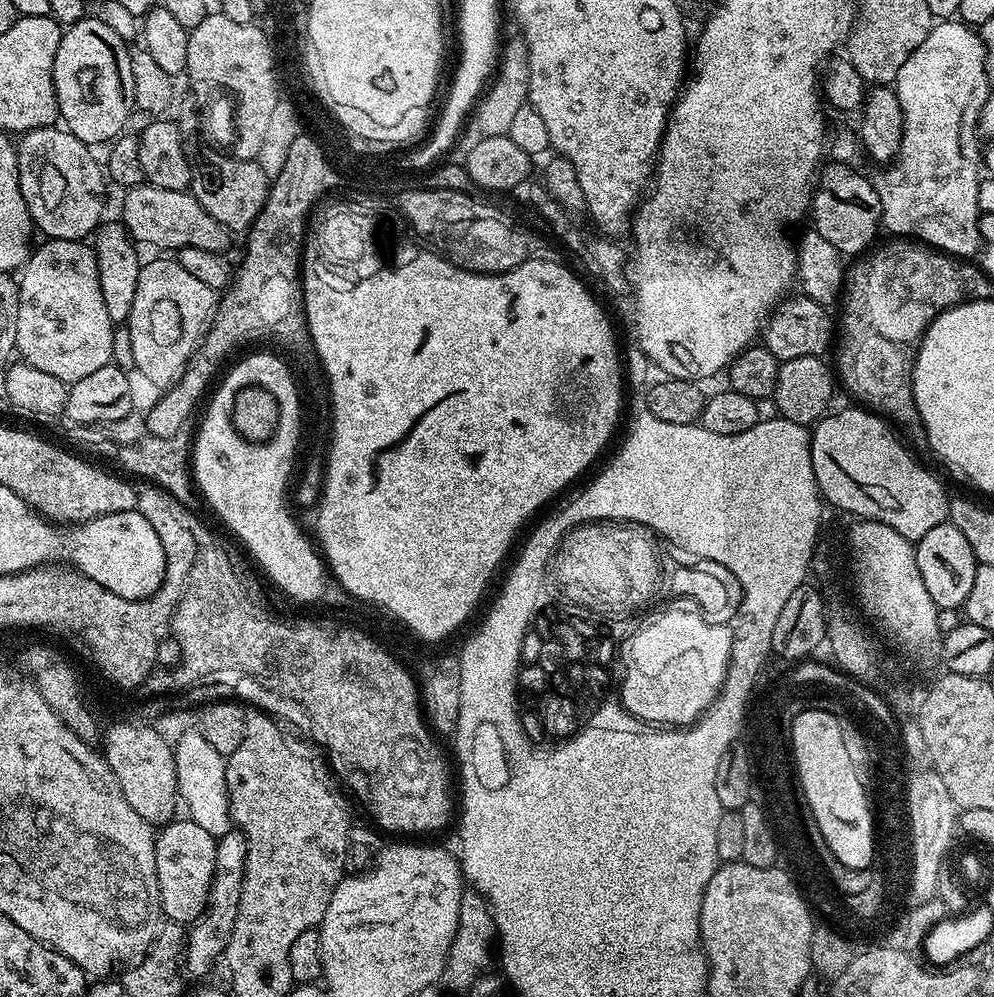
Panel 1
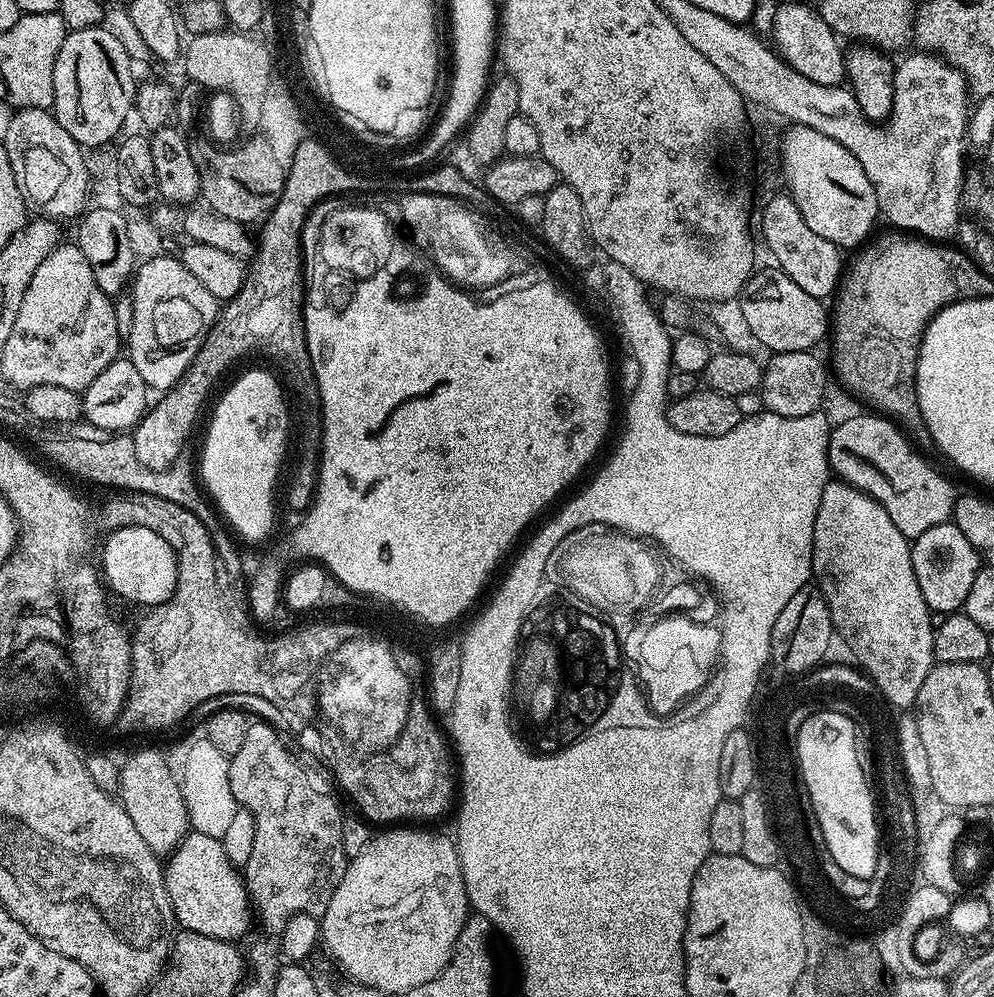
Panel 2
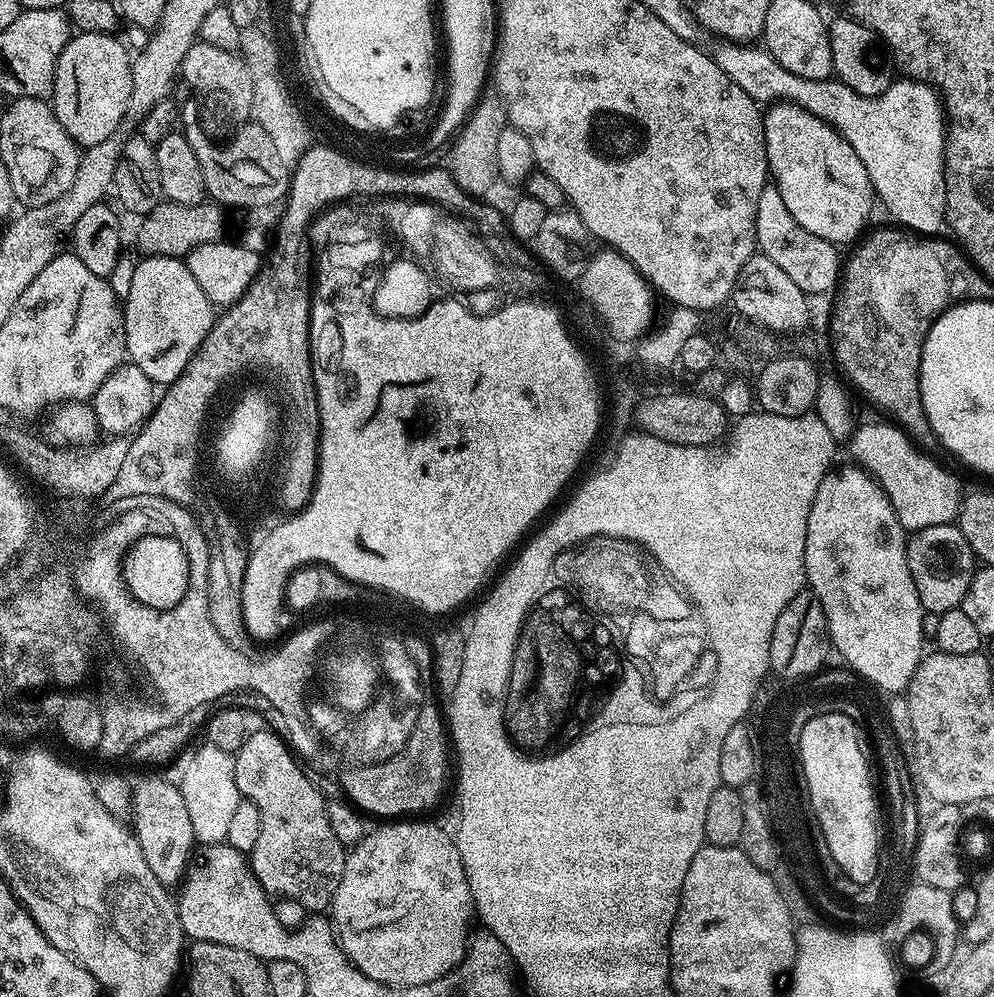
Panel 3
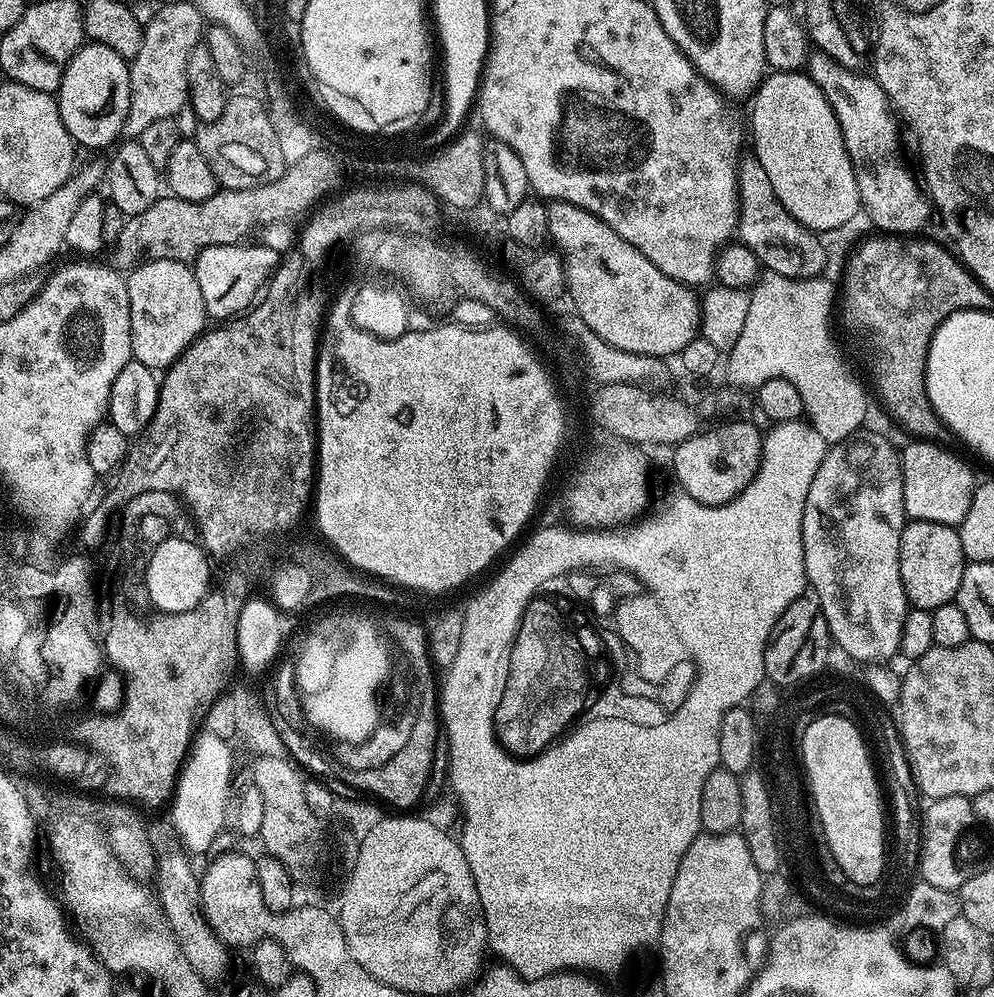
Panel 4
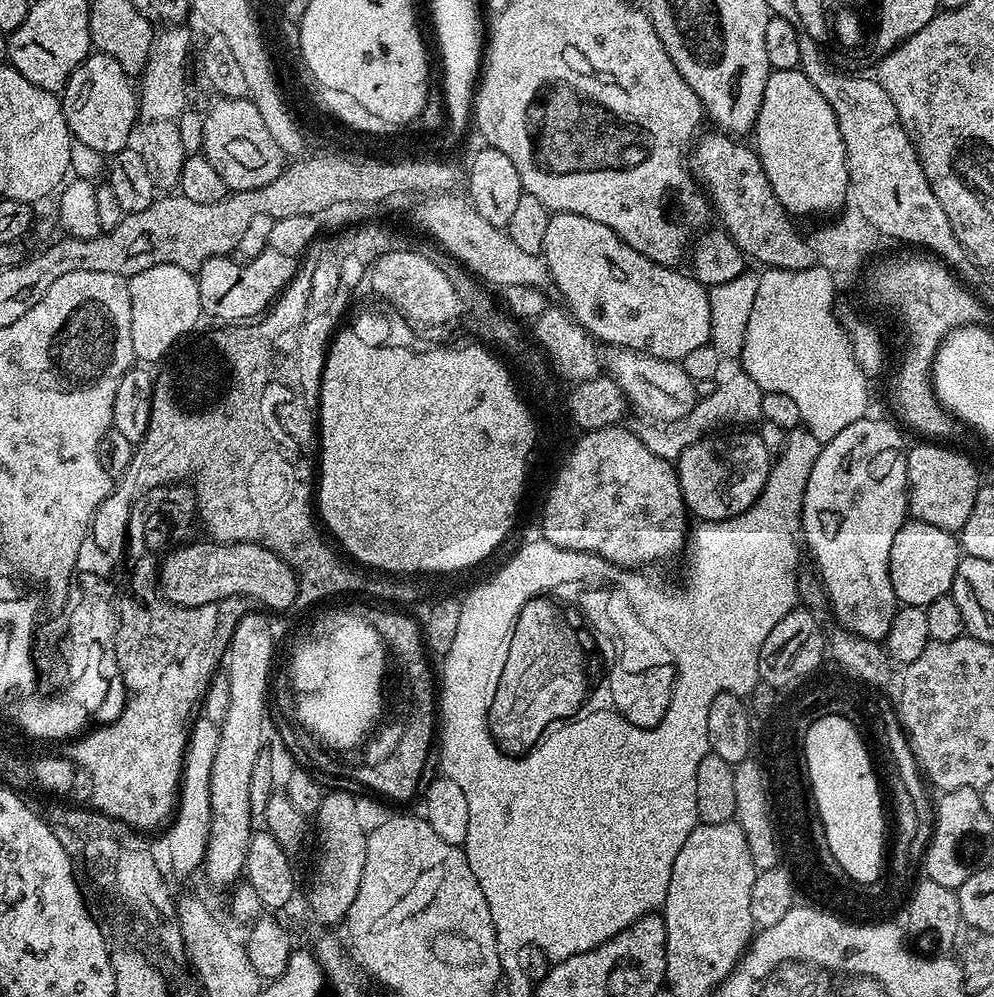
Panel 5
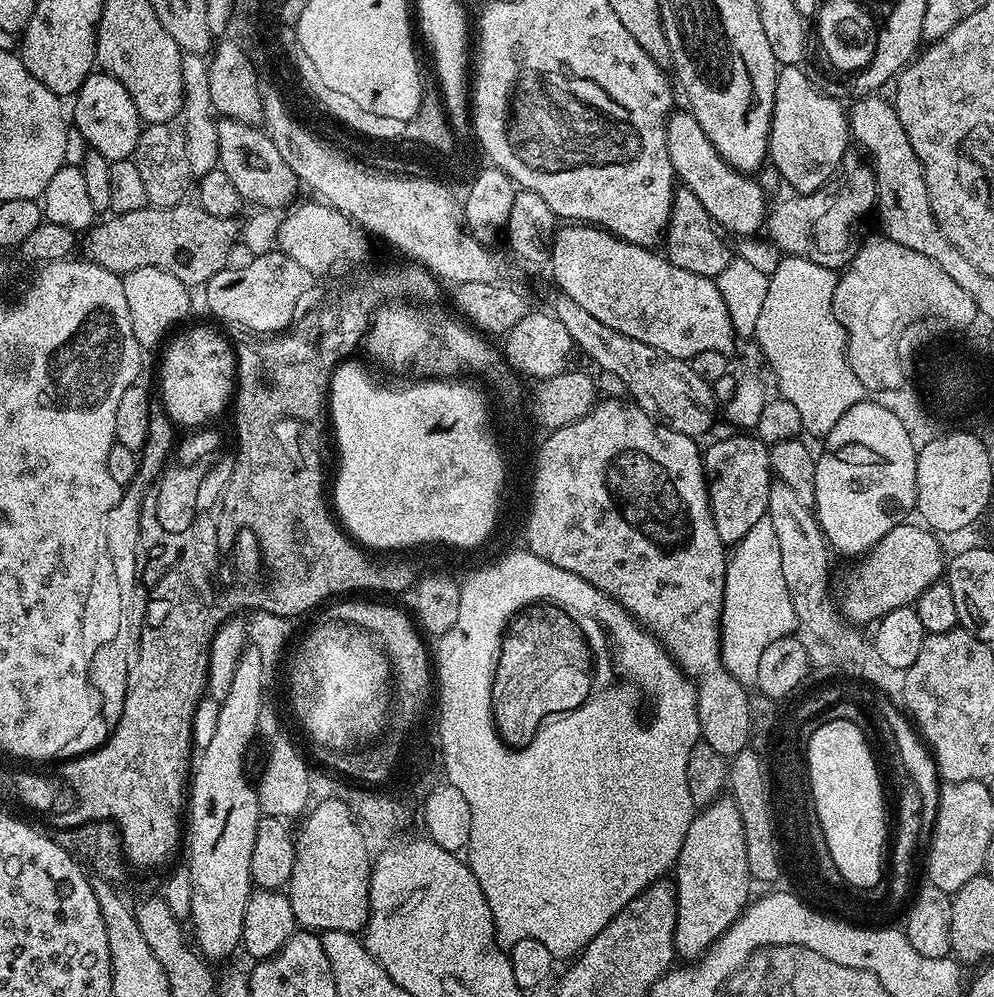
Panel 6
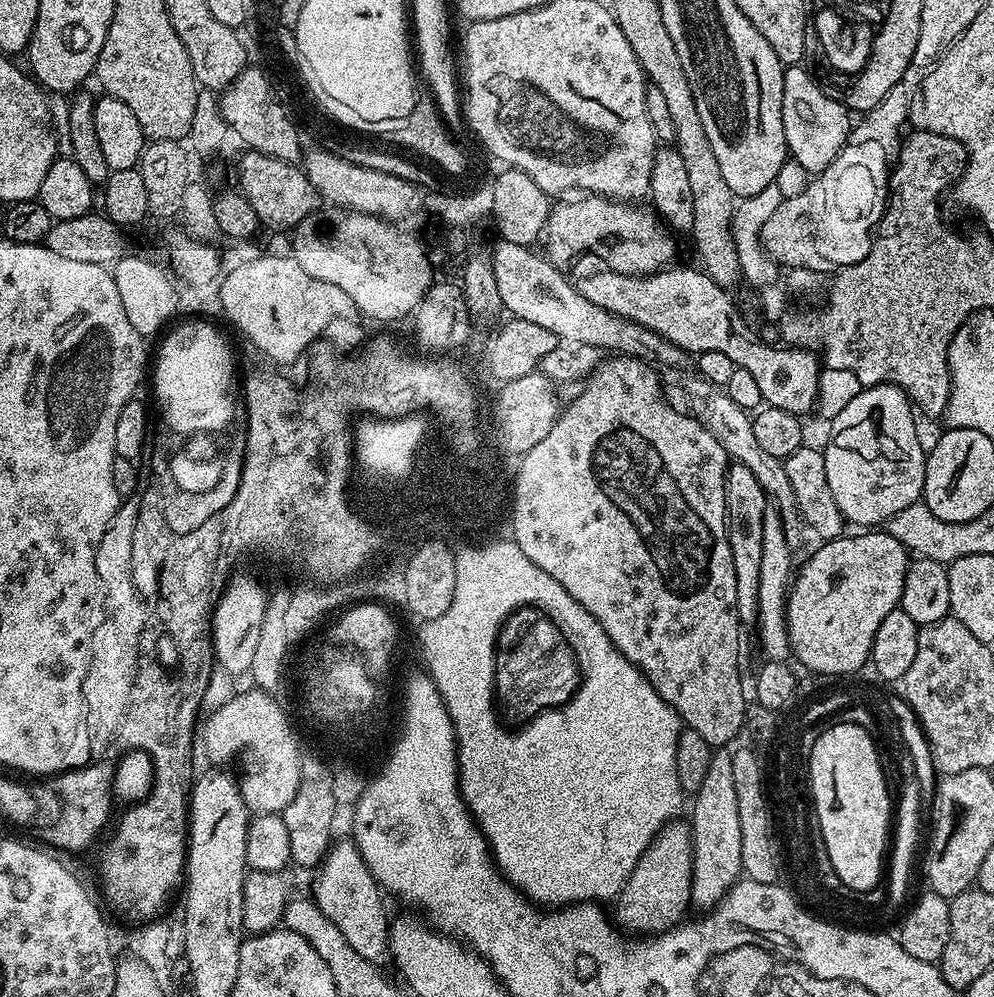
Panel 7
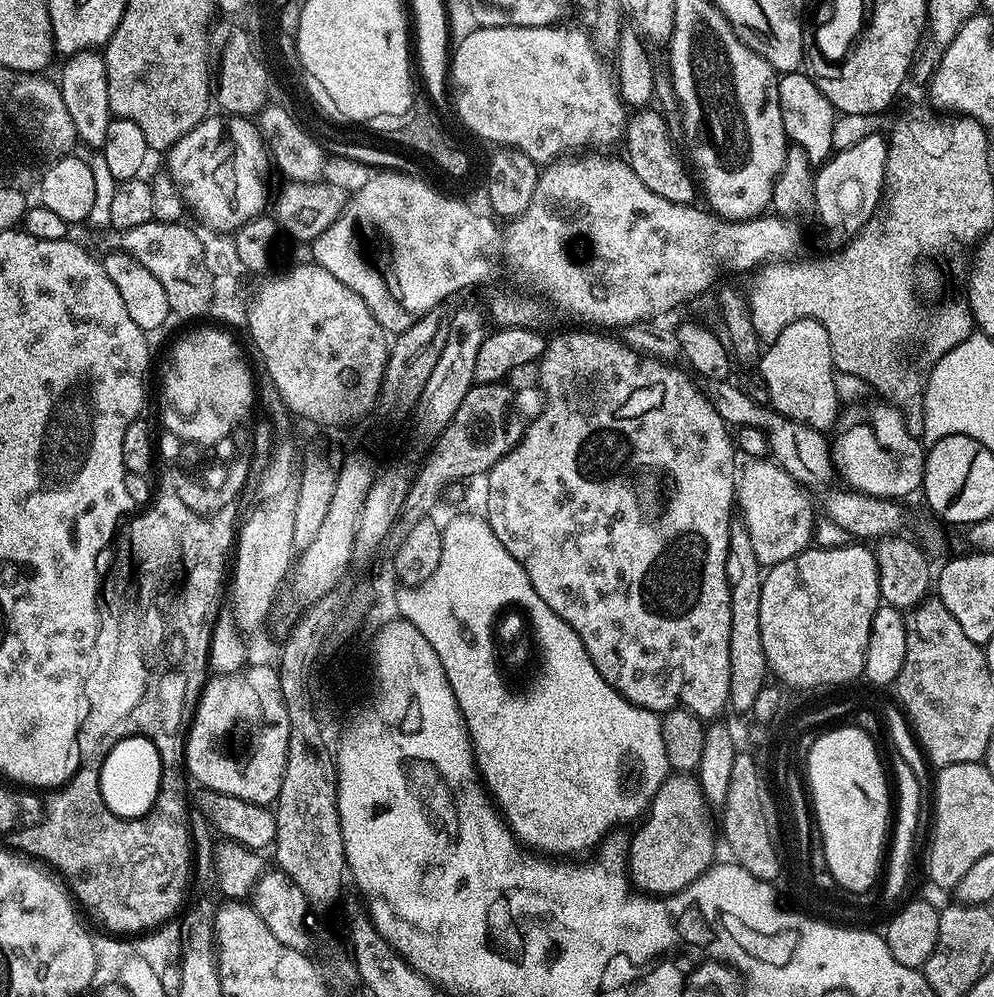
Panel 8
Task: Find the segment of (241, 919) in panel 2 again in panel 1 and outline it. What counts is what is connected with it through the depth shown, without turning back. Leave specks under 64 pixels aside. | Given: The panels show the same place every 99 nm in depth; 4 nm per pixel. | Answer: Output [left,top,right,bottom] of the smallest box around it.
[155,818,217,925]

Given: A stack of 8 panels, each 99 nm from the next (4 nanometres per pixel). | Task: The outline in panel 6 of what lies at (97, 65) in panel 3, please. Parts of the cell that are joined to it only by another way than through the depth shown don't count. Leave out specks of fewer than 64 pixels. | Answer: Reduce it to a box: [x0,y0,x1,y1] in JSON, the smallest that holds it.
[71,70,142,161]

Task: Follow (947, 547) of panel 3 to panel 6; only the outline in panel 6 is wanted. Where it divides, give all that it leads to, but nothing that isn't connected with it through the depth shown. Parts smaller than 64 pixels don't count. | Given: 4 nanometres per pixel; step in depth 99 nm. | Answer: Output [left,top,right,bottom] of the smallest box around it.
[835,523,946,626]

